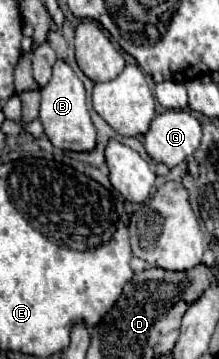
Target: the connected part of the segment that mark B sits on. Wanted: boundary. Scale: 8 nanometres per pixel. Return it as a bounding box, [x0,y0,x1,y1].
[40,59,96,151]

